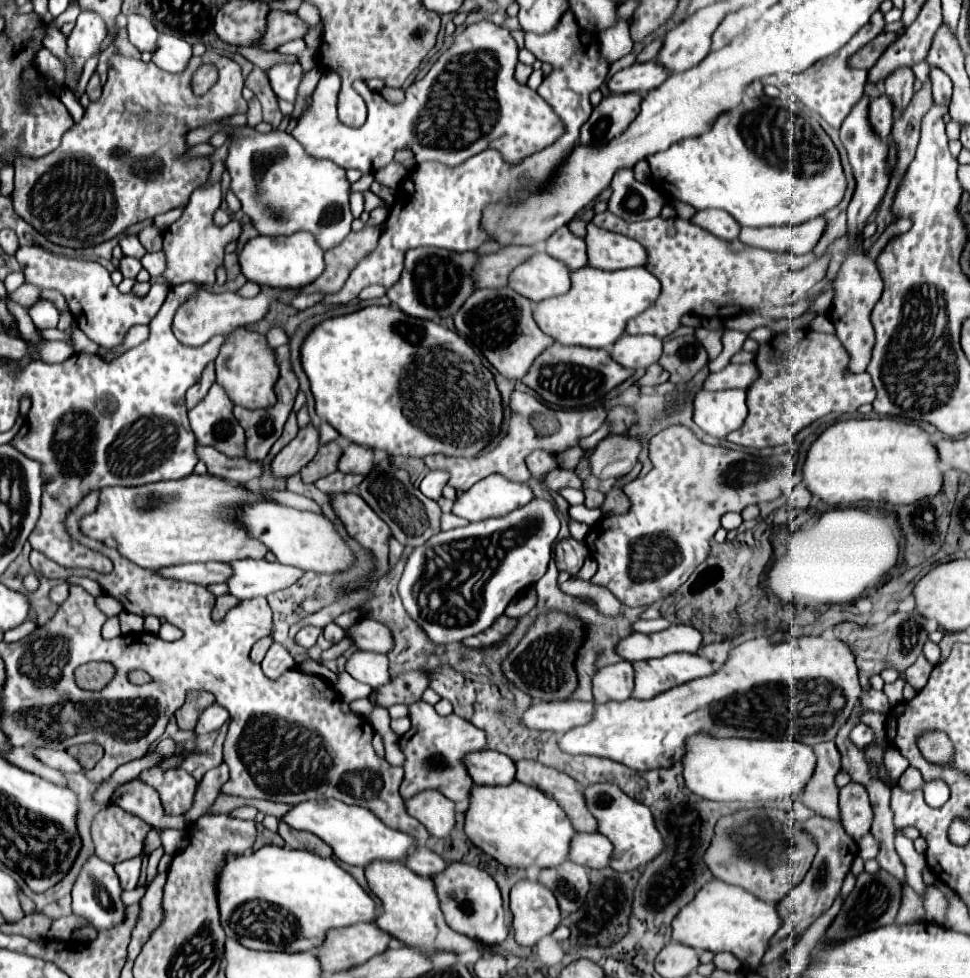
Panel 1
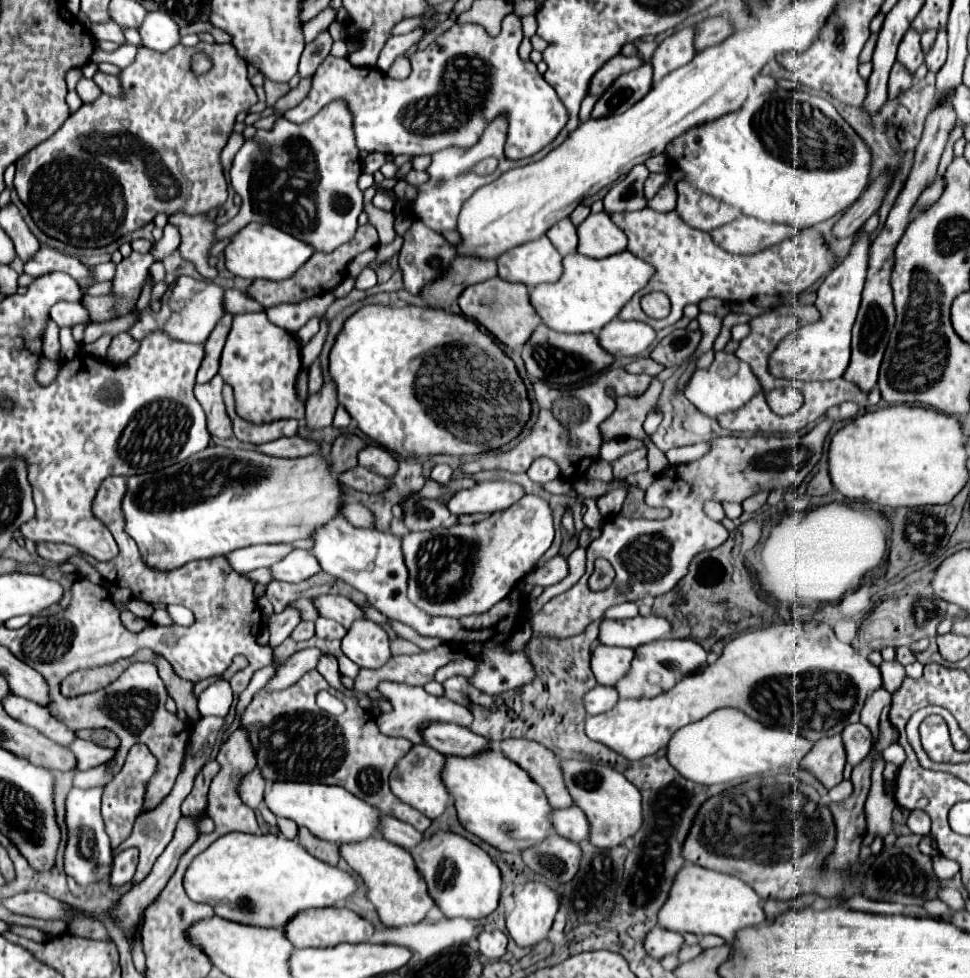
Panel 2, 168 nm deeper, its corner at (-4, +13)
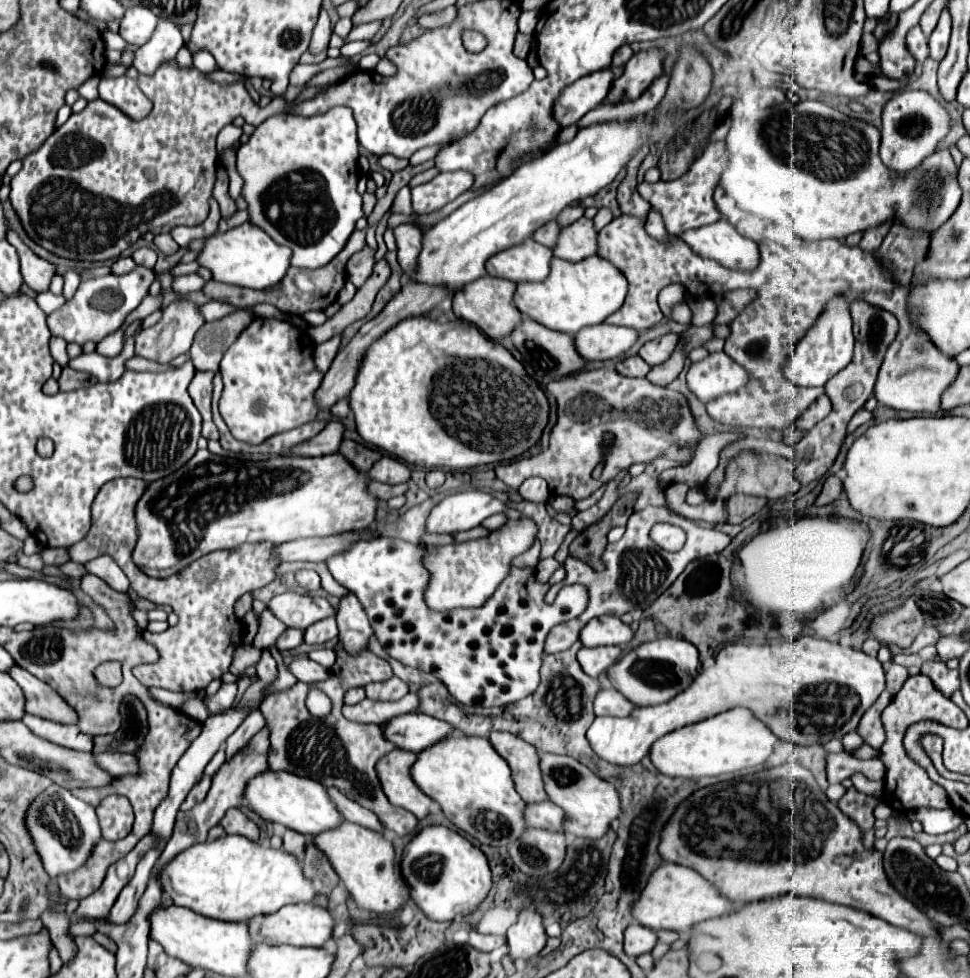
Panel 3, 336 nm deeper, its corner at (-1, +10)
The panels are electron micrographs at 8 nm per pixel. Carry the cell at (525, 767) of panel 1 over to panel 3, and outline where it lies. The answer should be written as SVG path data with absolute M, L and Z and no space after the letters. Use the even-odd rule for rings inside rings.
M492 731L490 743L496 749L496 753L508 763L512 769L512 779L516 785L518 795L526 803L538 803L546 801L544 783L540 777L540 765L538 765L538 753L536 749L522 741L518 735L506 733L506 731Z

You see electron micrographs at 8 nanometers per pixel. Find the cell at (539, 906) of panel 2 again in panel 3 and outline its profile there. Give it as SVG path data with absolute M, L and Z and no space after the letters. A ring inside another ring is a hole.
M522 909L518 923L508 929L508 947L510 947L510 959L524 959L538 955L546 945L546 931L542 927L542 917L532 909Z

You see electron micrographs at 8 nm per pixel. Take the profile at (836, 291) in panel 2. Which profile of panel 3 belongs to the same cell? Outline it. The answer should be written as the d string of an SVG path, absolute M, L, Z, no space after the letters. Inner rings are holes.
M838 297L828 305L828 309L820 315L816 325L800 341L796 355L792 355L788 365L784 367L784 375L800 387L824 387L828 379L832 379L838 371L842 371L850 363L852 349L854 349L854 335L852 335L850 309L846 299Z

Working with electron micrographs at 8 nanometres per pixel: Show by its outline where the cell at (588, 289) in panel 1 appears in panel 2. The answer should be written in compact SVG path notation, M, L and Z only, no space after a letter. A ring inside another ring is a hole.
M631 252L613 254L601 260L583 254L569 254L563 258L563 276L553 284L539 284L531 288L529 298L543 322L559 332L593 332L597 334L605 324L617 318L621 308L633 298L637 290L649 284L655 268Z

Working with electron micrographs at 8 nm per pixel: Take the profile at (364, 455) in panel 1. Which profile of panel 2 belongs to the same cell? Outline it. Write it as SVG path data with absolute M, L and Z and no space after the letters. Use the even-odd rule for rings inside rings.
M367 444L365 448L361 448L357 458L359 458L359 466L363 466L379 476L389 476L389 474L393 476L397 472L397 458L391 456L379 444Z

